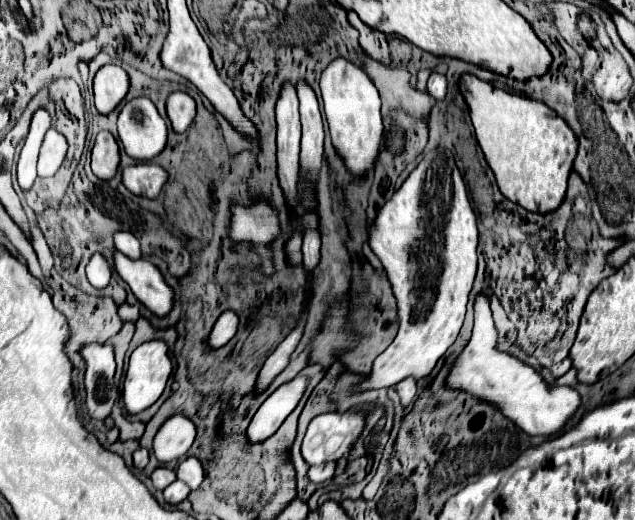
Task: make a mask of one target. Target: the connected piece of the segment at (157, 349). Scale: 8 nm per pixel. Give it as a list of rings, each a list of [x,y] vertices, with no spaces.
[[[149,340],[139,348],[135,348],[129,358],[129,368],[123,382],[123,400],[125,400],[127,412],[139,414],[147,410],[151,404],[155,404],[163,394],[171,372],[173,372],[173,360],[169,358],[169,348],[163,340]]]

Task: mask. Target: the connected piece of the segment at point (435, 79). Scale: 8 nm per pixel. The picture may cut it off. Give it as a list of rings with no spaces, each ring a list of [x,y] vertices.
[[[431,74],[427,82],[427,94],[431,94],[435,100],[443,100],[447,94],[447,80],[443,74]]]

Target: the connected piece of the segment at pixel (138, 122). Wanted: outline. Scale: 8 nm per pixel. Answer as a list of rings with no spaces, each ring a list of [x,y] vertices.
[[[133,98],[119,114],[119,138],[125,152],[137,160],[151,160],[165,148],[168,128],[149,98]]]

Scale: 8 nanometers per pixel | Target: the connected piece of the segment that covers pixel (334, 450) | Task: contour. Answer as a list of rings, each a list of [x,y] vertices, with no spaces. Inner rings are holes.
[[[325,412],[311,420],[303,440],[303,458],[313,466],[327,460],[339,460],[351,452],[365,420],[355,412]]]

